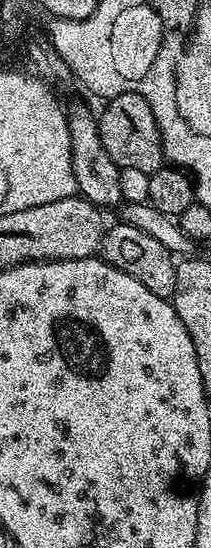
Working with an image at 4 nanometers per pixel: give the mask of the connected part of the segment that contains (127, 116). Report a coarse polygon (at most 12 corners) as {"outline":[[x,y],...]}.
{"outline":[[136,92],[97,115],[100,144],[122,169],[164,165],[152,104]]}

